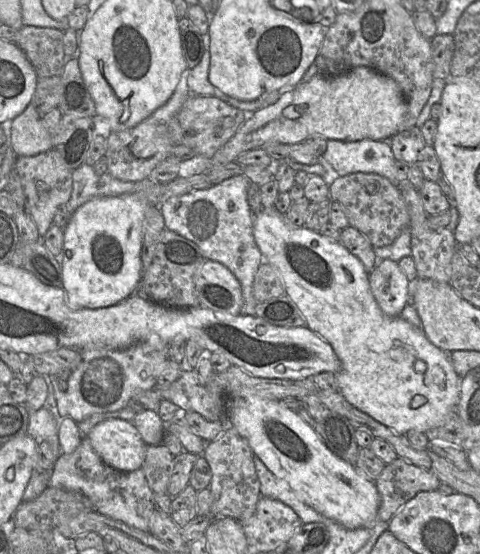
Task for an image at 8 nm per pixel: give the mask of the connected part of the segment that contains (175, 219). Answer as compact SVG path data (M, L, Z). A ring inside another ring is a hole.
M233 175L210 188L171 197L160 204L159 210L166 229L195 243L206 260L220 262L235 275L243 295L241 313L254 315L259 302L253 295L253 282L264 260L253 234L254 214L247 201L250 183L245 175Z

